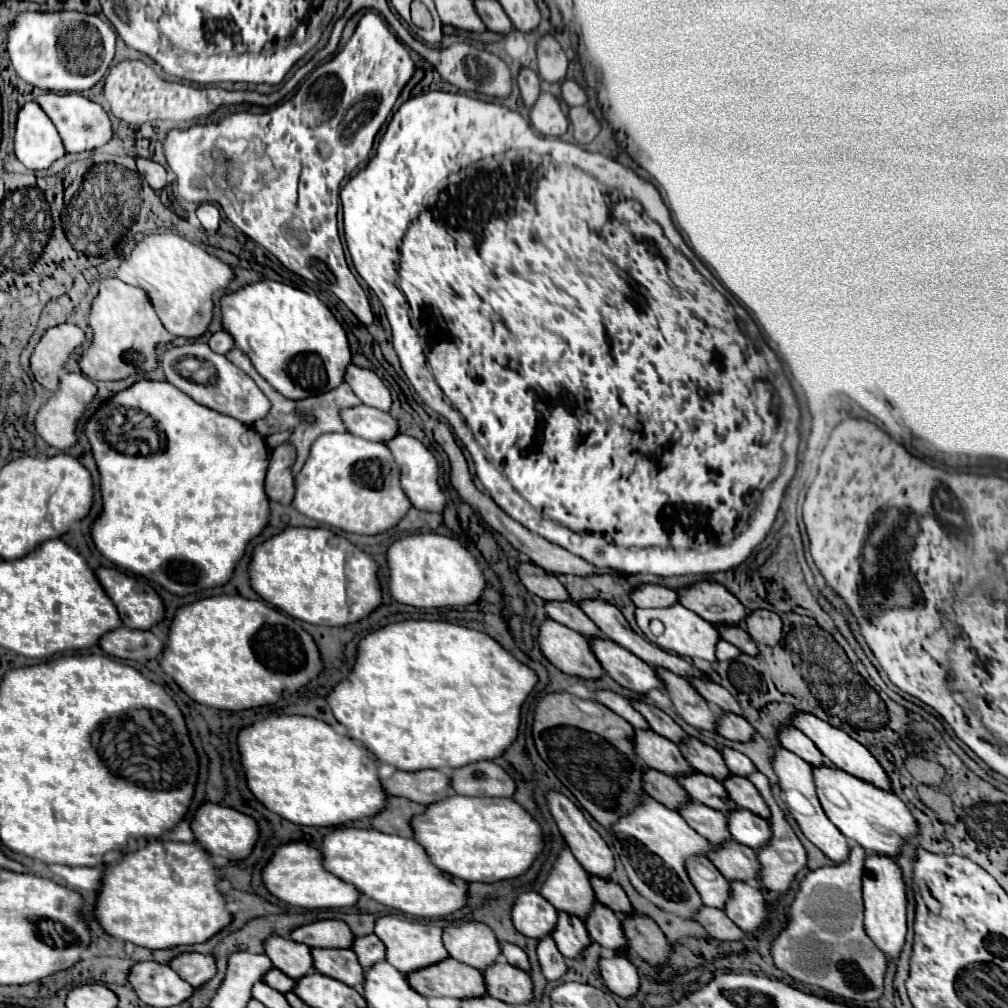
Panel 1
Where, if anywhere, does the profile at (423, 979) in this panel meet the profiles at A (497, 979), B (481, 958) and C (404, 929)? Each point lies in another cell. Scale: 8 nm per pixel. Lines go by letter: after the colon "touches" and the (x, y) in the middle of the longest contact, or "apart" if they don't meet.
A: touches (485, 982)
B: touches (466, 963)
C: touches (428, 965)

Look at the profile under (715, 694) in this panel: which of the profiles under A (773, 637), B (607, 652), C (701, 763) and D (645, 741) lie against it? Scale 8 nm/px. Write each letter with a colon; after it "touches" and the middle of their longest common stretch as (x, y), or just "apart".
A: apart
B: apart
C: apart
D: apart

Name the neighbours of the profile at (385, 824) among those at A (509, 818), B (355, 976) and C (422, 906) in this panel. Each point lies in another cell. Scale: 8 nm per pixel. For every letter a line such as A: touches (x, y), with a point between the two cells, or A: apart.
A: touches (413, 818)
B: apart
C: touches (392, 833)

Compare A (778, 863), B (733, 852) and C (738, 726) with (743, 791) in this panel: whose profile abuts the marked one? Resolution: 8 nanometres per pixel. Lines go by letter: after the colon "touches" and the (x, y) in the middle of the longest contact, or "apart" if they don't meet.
A: touches (762, 797)
B: apart
C: apart

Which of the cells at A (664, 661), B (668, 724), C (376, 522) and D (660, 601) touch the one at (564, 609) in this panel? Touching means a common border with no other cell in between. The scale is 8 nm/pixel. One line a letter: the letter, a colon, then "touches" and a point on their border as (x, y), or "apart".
A: touches (590, 618)
B: apart
C: apart
D: apart

